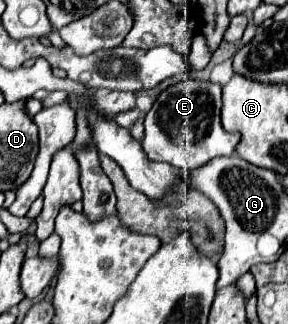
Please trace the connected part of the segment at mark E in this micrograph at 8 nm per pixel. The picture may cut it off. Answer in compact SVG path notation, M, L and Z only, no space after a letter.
M183 79L179 83L169 85L165 91L159 93L155 99L151 111L145 115L145 139L143 139L143 149L149 159L153 161L165 161L175 167L181 167L185 171L197 169L211 161L213 157L219 155L231 155L235 151L235 145L239 143L237 133L227 133L221 127L221 85L211 83L211 81L195 81L195 79Z

